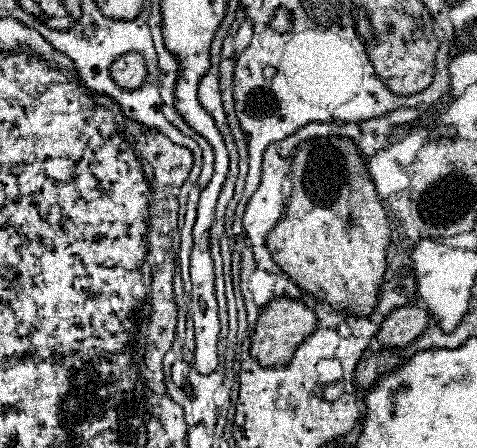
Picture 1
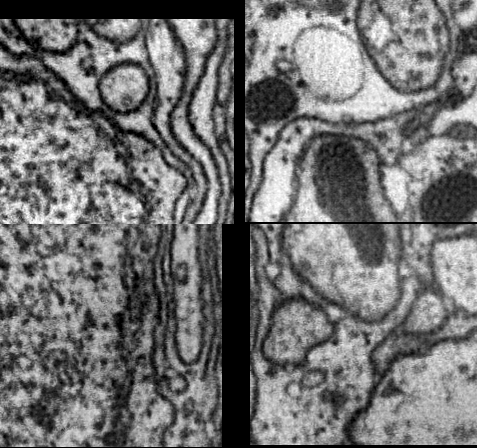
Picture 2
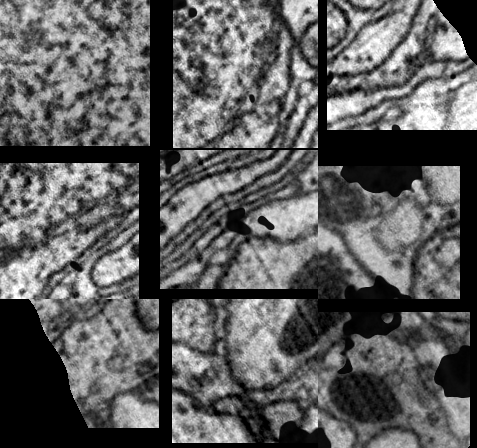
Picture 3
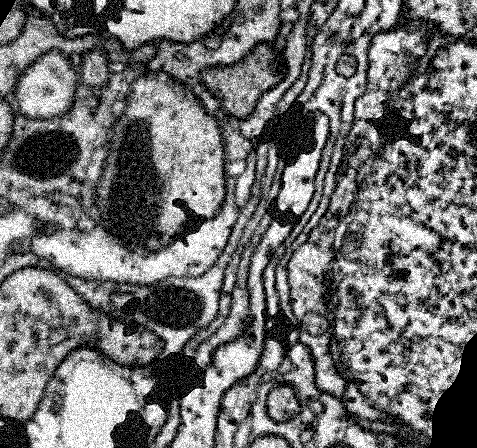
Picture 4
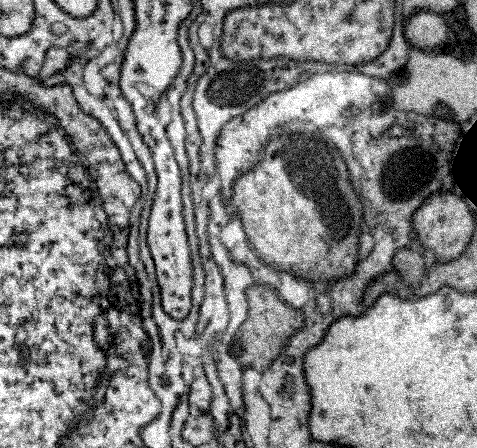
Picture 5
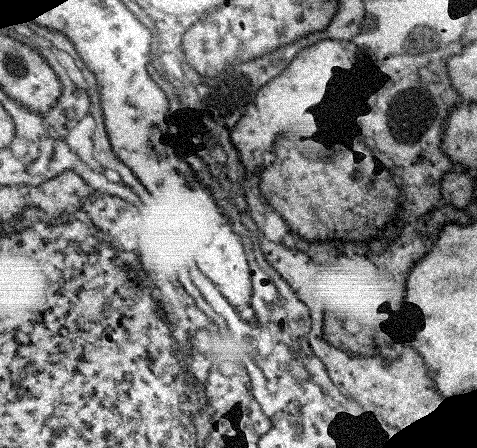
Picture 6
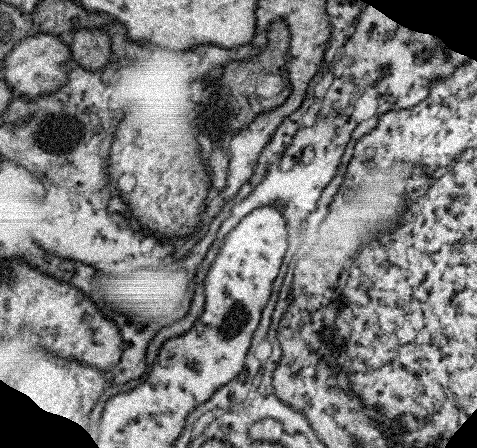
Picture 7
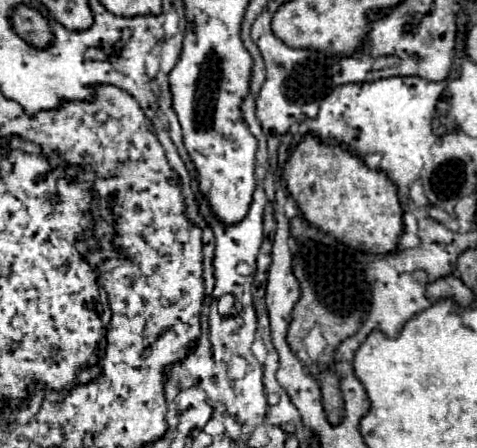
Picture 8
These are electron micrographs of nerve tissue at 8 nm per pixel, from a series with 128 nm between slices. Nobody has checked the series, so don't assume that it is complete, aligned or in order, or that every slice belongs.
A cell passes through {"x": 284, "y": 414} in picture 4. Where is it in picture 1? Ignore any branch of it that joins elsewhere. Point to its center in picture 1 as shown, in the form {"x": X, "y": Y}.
{"x": 129, "y": 72}

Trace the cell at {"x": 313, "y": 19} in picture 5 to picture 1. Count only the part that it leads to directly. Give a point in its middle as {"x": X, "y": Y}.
{"x": 407, "y": 46}

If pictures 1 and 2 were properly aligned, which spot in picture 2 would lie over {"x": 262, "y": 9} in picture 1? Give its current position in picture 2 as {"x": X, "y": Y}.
{"x": 268, "y": 6}

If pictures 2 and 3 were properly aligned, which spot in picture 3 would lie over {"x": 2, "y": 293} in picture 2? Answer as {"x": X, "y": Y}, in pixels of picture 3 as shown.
{"x": 50, "y": 75}

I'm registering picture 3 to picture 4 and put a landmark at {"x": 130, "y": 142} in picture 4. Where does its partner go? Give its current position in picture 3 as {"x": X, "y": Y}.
{"x": 307, "y": 341}

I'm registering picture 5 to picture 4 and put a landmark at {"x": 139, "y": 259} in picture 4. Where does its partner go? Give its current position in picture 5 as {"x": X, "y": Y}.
{"x": 280, "y": 116}

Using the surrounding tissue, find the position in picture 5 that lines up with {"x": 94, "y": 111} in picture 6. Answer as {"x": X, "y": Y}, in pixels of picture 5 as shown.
{"x": 115, "y": 44}

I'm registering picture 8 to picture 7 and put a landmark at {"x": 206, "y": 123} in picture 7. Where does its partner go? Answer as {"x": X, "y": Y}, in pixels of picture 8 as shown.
{"x": 335, "y": 273}

